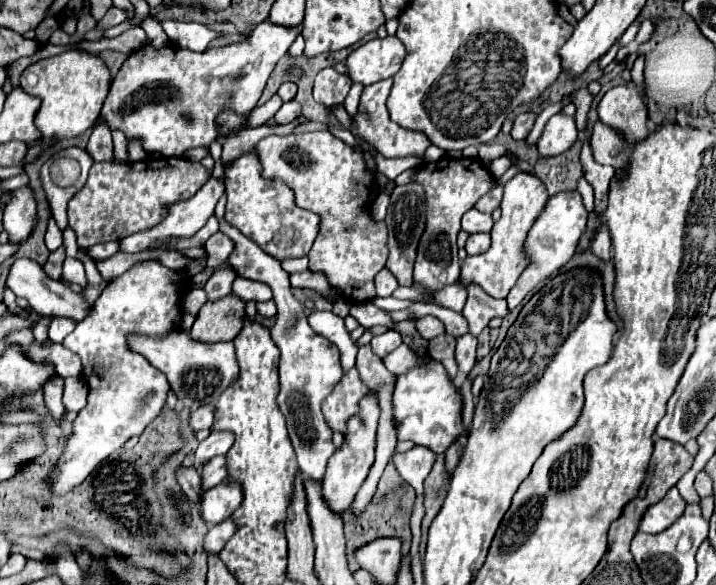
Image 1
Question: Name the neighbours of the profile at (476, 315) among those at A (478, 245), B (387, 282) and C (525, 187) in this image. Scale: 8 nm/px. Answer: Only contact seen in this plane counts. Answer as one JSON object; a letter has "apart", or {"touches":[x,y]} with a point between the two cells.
{"A":"apart","B":"apart","C":{"touches":[485,291]}}

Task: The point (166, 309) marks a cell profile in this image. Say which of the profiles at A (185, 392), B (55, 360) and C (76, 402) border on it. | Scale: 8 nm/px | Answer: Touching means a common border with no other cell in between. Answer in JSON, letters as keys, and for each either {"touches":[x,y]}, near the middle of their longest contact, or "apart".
{"A":{"touches":[145,357]},"B":{"touches":[74,353]},"C":{"touches":[88,392]}}

